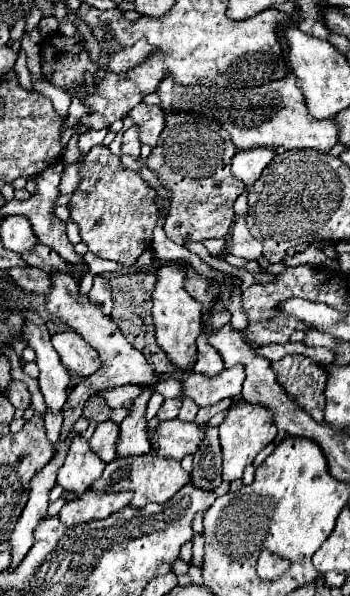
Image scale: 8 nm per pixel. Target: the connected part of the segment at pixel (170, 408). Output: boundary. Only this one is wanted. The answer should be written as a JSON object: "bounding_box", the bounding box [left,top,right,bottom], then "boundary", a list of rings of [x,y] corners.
{"bounding_box":[156,397,182,423],"boundary":[[[176,397],[176,399],[166,399],[164,405],[160,407],[160,411],[156,413],[158,417],[158,423],[166,421],[166,419],[176,419],[178,417],[178,411],[180,411],[180,405],[182,405],[182,399]]]}

